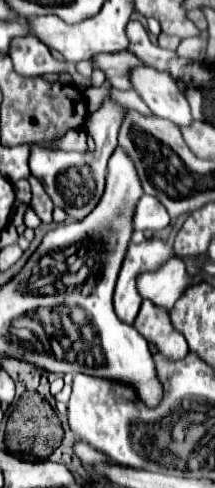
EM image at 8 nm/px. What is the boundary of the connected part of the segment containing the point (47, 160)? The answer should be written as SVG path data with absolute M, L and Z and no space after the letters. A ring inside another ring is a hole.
M113 100L103 102L101 114L95 116L97 146L93 152L61 152L39 146L33 146L31 150L31 158L29 158L31 174L43 184L53 204L67 212L69 220L83 220L97 206L97 200L101 200L101 192L105 188L107 162L117 148L117 134L123 122L123 110L125 108Z

